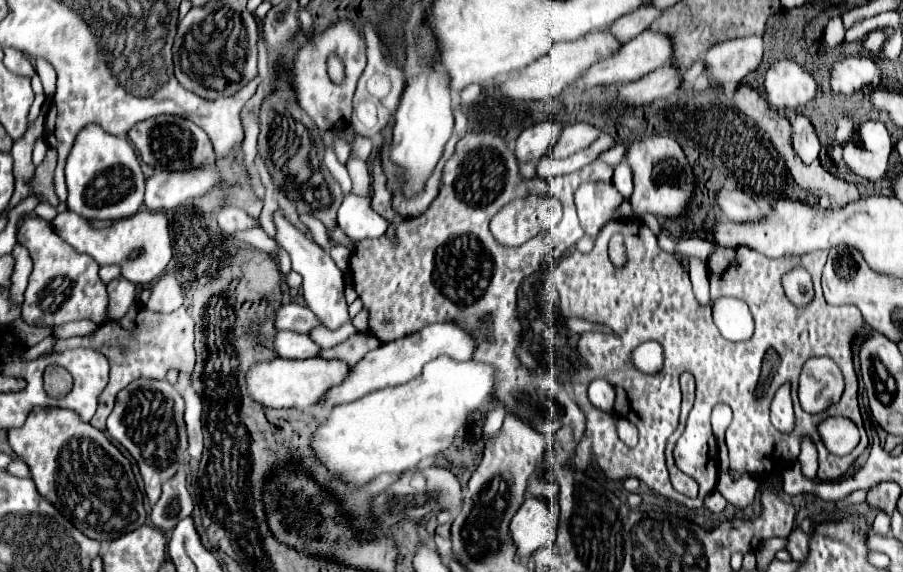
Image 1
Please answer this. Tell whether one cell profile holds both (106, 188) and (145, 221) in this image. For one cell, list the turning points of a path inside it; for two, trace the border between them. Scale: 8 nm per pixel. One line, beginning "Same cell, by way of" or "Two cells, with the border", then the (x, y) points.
Two cells, with the border (113, 221), (122, 220), (123, 218), (130, 218), (131, 216), (133, 216), (133, 214), (136, 214), (140, 209), (143, 208)

